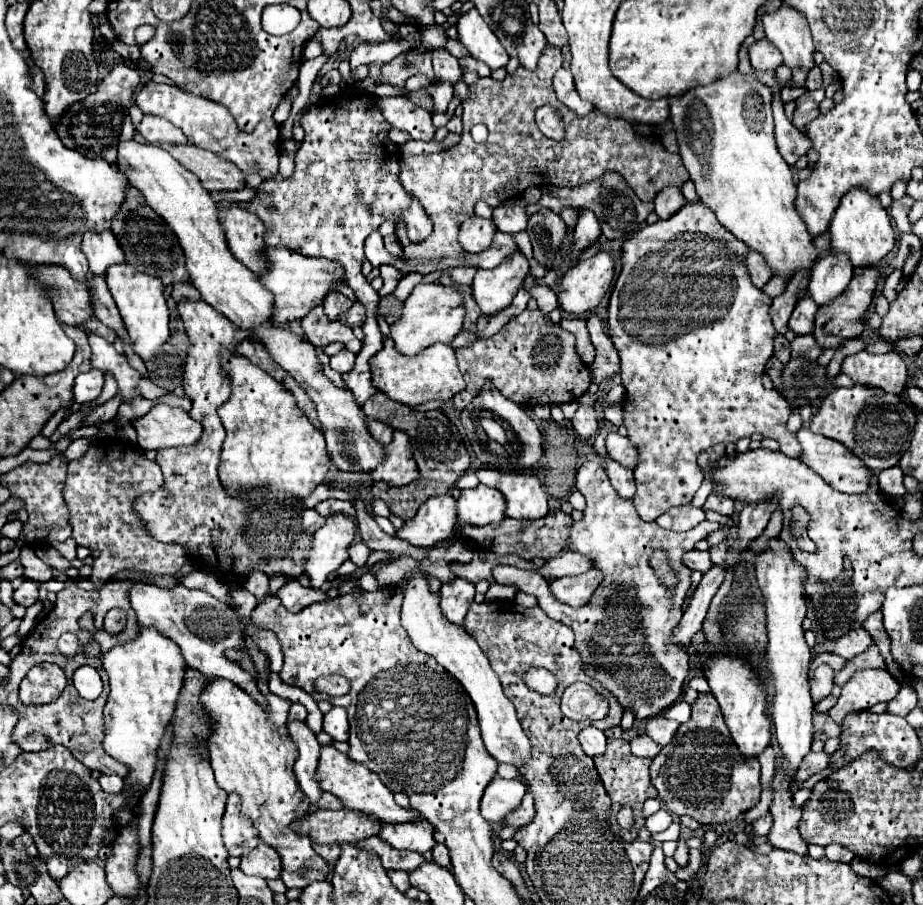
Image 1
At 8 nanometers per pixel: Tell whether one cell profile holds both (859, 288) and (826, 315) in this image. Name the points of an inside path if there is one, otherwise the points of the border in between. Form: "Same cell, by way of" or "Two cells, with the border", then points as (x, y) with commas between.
Same cell, by way of (844, 301)

